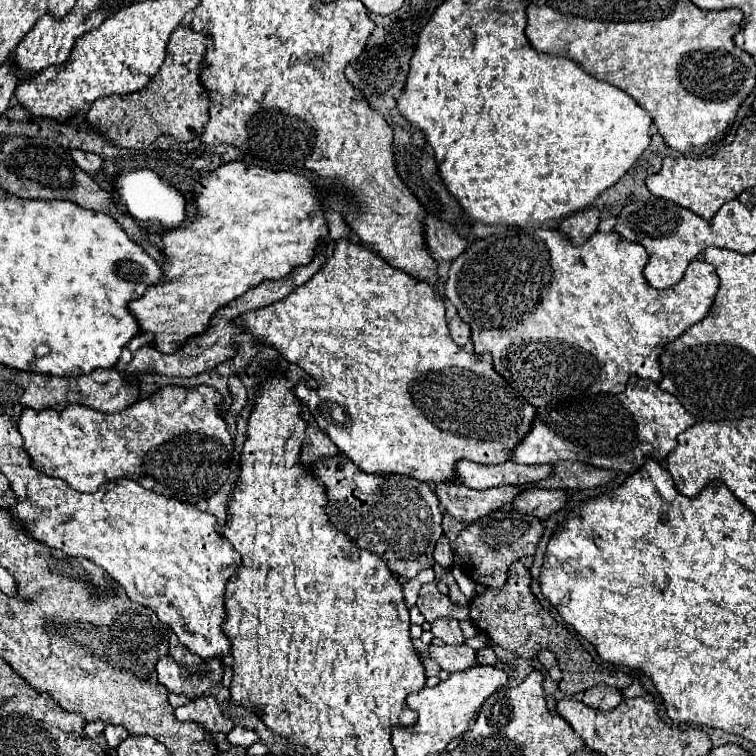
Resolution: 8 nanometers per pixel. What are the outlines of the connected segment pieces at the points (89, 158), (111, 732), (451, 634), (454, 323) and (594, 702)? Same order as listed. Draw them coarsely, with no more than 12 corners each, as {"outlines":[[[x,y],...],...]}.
{"outlines":[[[71,150],[71,158],[87,174],[101,168],[97,154]],[[107,726],[103,734],[113,750],[129,732],[121,726]],[[437,618],[431,634],[445,644],[463,644],[461,626],[455,618]],[[455,316],[449,322],[451,338],[457,346],[469,340],[469,326]],[[595,686],[583,694],[583,704],[601,712],[613,710],[621,692]]]}

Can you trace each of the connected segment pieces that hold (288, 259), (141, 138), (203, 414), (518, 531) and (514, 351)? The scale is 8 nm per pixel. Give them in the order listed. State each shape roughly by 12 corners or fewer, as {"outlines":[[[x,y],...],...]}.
{"outlines":[[[229,162],[161,236],[127,304],[173,352],[215,310],[313,258],[329,228],[299,174]],[[171,34],[165,62],[133,94],[95,100],[87,120],[113,144],[193,140],[209,120],[207,36]],[[209,386],[105,414],[23,408],[23,446],[77,492],[131,478],[197,504],[229,478]],[[501,508],[455,540],[463,572],[501,588],[533,556],[539,518]],[[505,228],[445,294],[531,406],[661,382],[715,268]]]}

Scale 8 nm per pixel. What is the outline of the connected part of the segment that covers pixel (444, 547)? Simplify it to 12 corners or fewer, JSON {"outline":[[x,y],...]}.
{"outline":[[445,534],[435,544],[435,558],[445,568],[453,564],[453,552]]}

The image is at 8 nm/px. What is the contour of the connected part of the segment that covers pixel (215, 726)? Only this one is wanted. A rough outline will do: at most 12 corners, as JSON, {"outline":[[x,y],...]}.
{"outline":[[213,696],[175,708],[179,722],[195,722],[207,732],[229,732]]}

